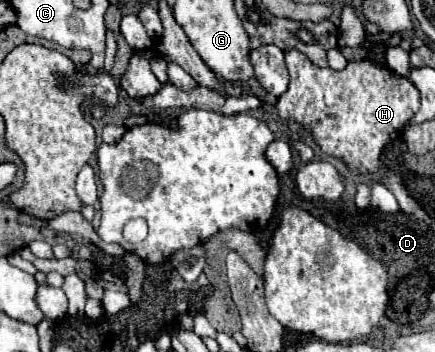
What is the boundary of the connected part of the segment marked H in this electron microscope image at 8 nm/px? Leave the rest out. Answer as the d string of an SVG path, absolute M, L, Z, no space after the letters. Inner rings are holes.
M289 50L285 64L291 74L291 84L277 100L279 116L309 126L323 152L343 158L355 172L377 172L385 144L395 140L401 128L419 110L419 90L415 84L369 60L349 62L337 72L311 64L299 50Z

